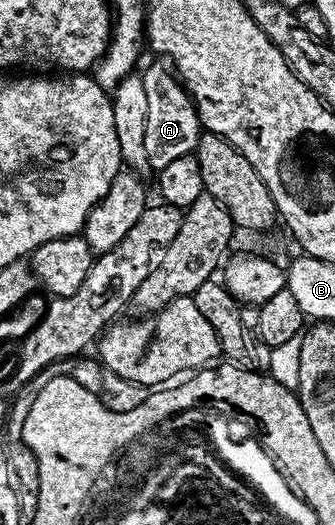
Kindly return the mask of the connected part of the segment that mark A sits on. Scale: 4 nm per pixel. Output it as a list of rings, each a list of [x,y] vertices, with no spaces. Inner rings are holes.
[[[153,63],[141,75],[144,92],[147,93],[148,110],[143,145],[147,149],[147,161],[154,172],[162,171],[171,161],[196,152],[197,142],[203,132],[193,96],[186,91],[181,80],[168,66]]]

